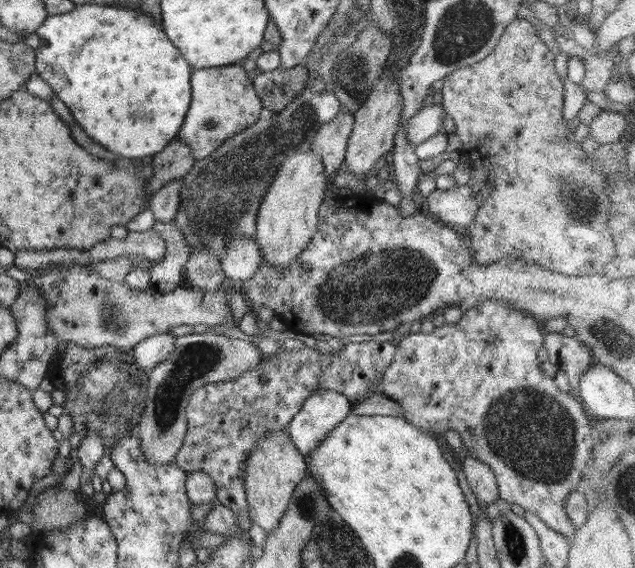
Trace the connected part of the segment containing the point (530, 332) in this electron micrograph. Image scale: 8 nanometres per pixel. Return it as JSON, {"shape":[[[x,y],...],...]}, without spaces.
{"shape":[[[485,298],[479,300],[477,305],[470,307],[463,312],[460,321],[455,323],[445,322],[441,327],[434,327],[431,333],[413,333],[405,335],[403,339],[395,344],[396,352],[389,367],[383,371],[380,380],[376,383],[383,396],[387,396],[396,401],[404,409],[404,418],[420,430],[428,432],[429,435],[440,437],[444,431],[454,429],[463,441],[462,448],[467,450],[467,457],[481,460],[483,464],[489,464],[489,468],[495,474],[497,480],[498,498],[505,502],[521,506],[525,512],[536,514],[543,525],[549,526],[557,533],[564,535],[569,542],[573,541],[577,527],[574,527],[569,520],[569,516],[563,510],[563,505],[567,501],[567,494],[578,490],[582,473],[590,462],[593,454],[595,439],[593,438],[593,417],[588,414],[583,403],[574,393],[566,394],[562,392],[553,378],[545,376],[541,369],[541,362],[538,360],[538,350],[544,343],[544,334],[541,323],[531,316],[525,315],[518,309],[510,308],[506,303],[499,300]]]}

